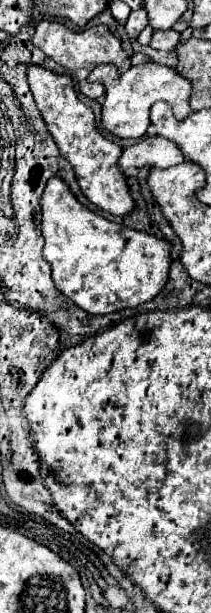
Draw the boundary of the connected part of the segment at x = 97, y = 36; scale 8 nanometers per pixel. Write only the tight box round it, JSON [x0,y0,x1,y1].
[31,20,131,98]

